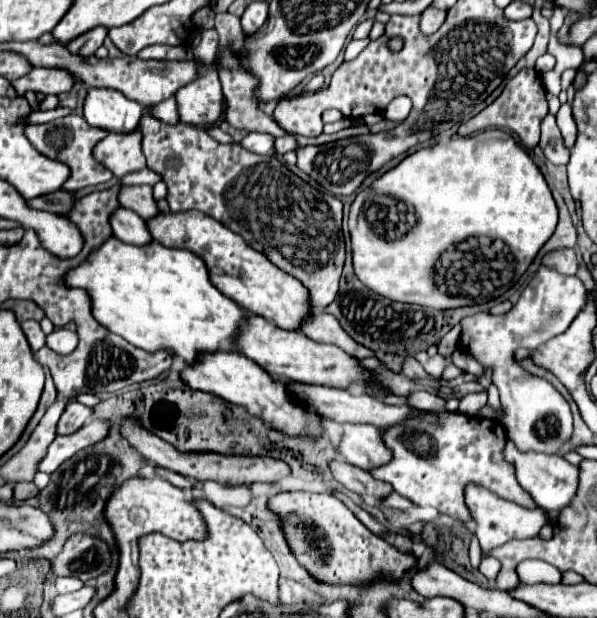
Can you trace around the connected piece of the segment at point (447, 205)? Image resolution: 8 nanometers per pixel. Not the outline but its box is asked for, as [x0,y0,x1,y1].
[348,129,558,309]

